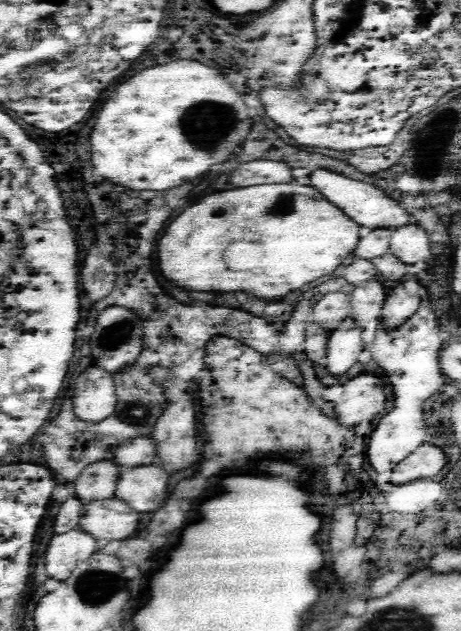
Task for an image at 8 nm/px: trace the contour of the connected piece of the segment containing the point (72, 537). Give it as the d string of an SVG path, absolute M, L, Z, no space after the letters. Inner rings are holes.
M82 529L68 531L50 539L46 549L46 573L52 579L68 579L82 559L90 559L98 549L98 539Z

